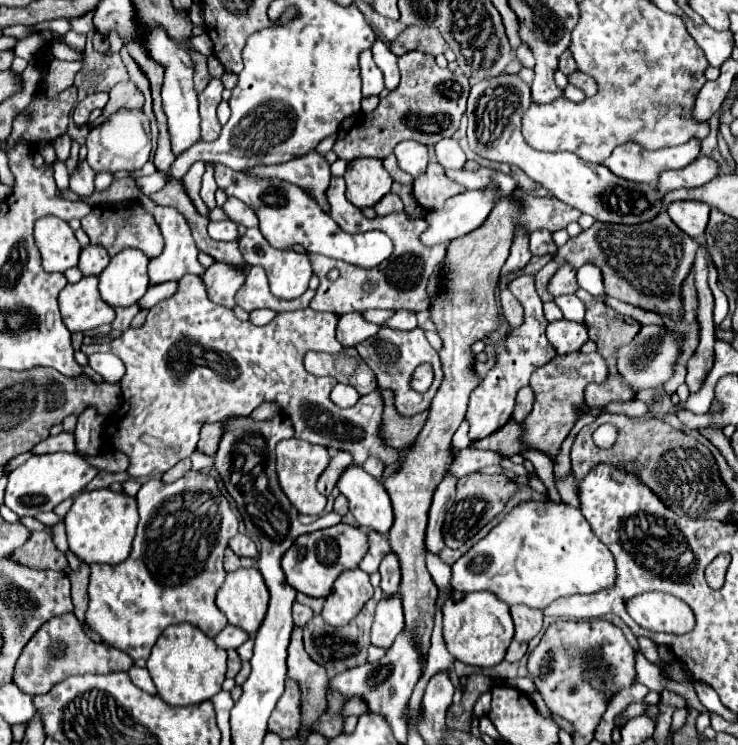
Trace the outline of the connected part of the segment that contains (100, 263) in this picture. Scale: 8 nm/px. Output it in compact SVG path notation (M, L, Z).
M90 244L90 246L82 248L78 268L82 270L84 276L98 276L108 266L108 262L110 262L108 252L102 246Z

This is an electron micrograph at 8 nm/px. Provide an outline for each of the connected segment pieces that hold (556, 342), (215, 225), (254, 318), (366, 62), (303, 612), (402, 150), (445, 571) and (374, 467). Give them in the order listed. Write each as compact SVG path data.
M562 318L562 320L548 324L546 336L558 354L566 354L566 352L578 350L588 340L588 330L580 322Z
M210 222L208 224L208 234L214 240L224 240L224 242L232 242L238 240L238 232L236 232L236 224L234 222Z
M252 310L250 322L256 326L262 326L262 324L268 324L274 316L276 316L276 312L272 312L272 310Z
M364 50L360 54L360 76L362 76L362 94L364 96L380 94L384 90L384 80L382 80L380 68L374 64L370 50Z
M294 602L294 606L292 606L292 618L294 618L294 626L302 628L308 622L308 618L312 618L312 610L308 606L302 606L302 604Z
M400 142L394 148L394 156L398 160L398 166L408 172L412 178L418 178L424 174L426 164L428 164L428 150L424 144L416 142Z
M428 552L426 554L426 566L436 582L436 586L440 590L450 590L452 592L452 586L450 586L450 578L452 578L452 570L446 562L442 562L436 554Z
M368 458L368 462L362 464L362 468L372 474L376 480L382 480L384 478L384 464L378 460L378 458Z

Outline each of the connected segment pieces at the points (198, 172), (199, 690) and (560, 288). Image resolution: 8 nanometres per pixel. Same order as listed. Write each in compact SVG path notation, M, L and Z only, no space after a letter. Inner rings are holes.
M196 162L196 164L192 164L190 166L190 170L186 172L186 176L182 178L182 182L184 182L184 186L186 186L186 190L188 190L188 196L190 196L190 200L192 200L192 204L196 206L196 210L204 216L204 218L208 218L208 206L202 202L202 198L200 198L200 182L202 182L202 174L204 174L204 164L200 164L200 162Z
M188 622L168 626L156 640L148 658L148 672L156 684L158 696L170 706L190 706L210 700L222 690L226 676L226 652L212 638Z
M560 266L556 270L556 274L550 278L548 282L548 292L552 296L560 296L560 294L572 294L578 288L576 284L576 270L572 266Z

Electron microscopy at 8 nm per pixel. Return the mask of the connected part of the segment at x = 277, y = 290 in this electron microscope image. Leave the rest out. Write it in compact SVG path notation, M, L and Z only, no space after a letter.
M248 228L246 234L238 240L238 244L240 244L240 252L244 256L244 262L248 262L248 266L260 266L260 268L266 270L266 276L268 276L268 282L270 282L270 292L276 298L292 300L292 298L298 298L300 294L304 294L308 290L312 266L310 266L310 260L308 260L306 254L296 254L294 250L272 248L264 240L264 236L260 234L258 228Z

